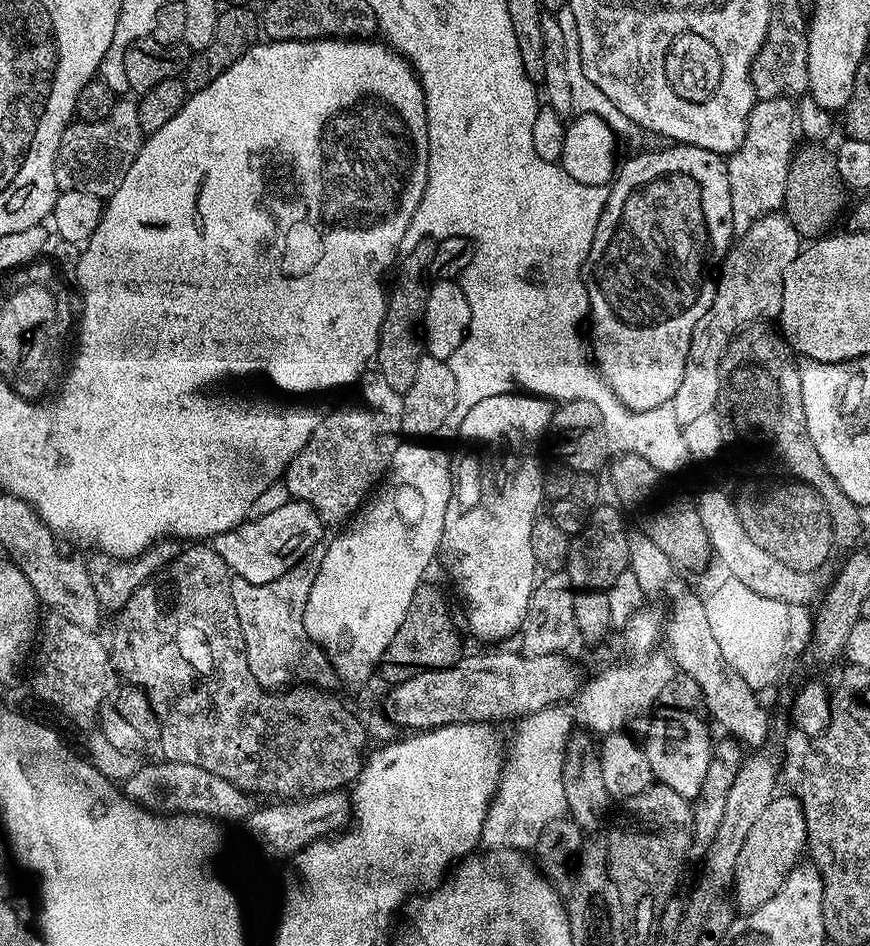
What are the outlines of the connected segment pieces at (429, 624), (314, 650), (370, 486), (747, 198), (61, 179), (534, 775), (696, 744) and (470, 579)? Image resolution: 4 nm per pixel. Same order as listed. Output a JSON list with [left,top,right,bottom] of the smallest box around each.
[[378,586,461,686],[230,548,334,690],[282,374,403,525],[726,97,797,233],[56,98,146,198],[480,707,573,849],[642,707,714,802],[438,392,554,640]]

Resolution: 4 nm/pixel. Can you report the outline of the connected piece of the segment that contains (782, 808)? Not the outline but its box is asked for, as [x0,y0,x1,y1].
[730,795,807,913]

